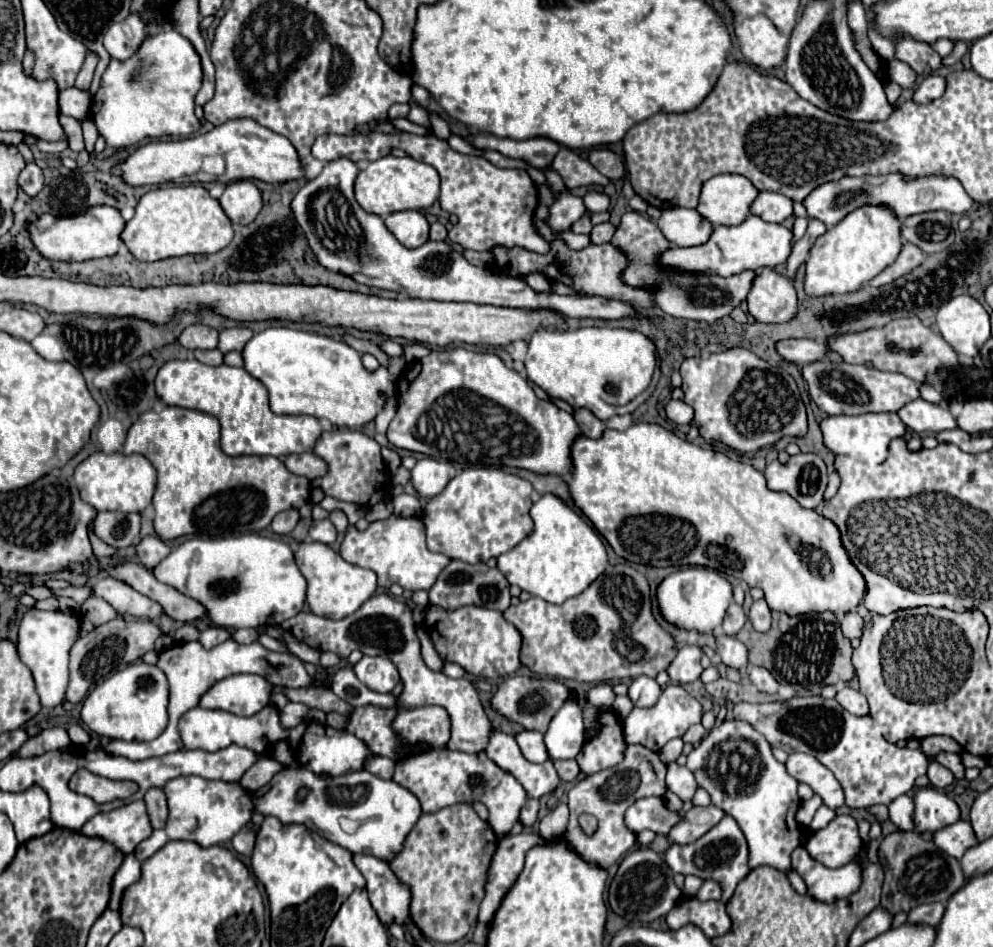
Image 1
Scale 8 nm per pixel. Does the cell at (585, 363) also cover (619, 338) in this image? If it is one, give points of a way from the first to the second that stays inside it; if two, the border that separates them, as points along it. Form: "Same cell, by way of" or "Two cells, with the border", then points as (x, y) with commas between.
Same cell, by way of (599, 350)

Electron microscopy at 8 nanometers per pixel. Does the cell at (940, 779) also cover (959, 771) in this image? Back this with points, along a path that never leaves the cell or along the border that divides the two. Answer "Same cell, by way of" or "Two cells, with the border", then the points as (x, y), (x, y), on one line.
Two cells, with the border (935, 758), (935, 761), (938, 761), (941, 765), (944, 765), (947, 769), (949, 769), (949, 771), (951, 771), (951, 773), (953, 773), (956, 782)

